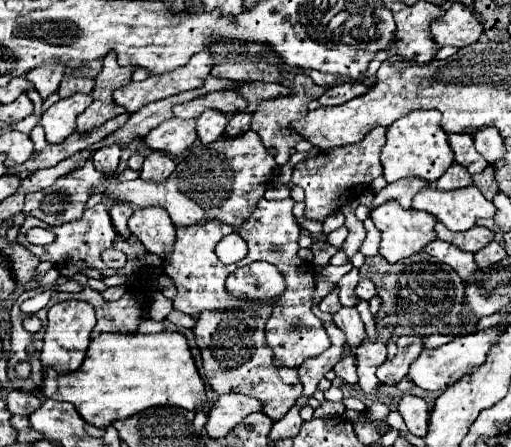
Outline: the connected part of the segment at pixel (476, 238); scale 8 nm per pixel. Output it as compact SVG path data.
M437 223L435 231L437 231L437 239L453 243L461 251L471 251L471 253L477 253L479 249L483 249L485 245L489 245L495 239L495 233L487 227L473 227L465 233L455 233L455 231L445 229L445 225Z

